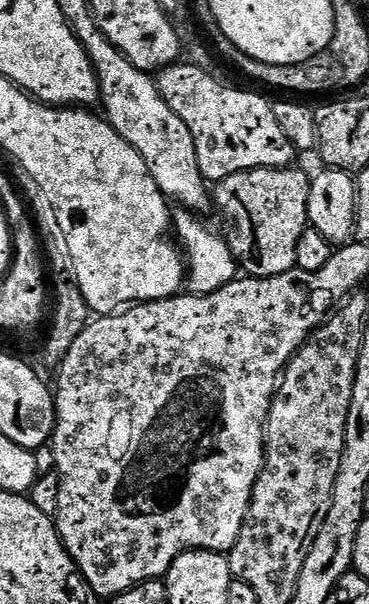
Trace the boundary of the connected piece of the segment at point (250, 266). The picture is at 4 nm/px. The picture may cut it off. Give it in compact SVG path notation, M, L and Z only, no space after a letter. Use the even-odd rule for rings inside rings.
M296 168L251 169L230 175L215 186L215 208L217 205L224 213L248 213L252 224L252 233L240 233L234 240L239 268L247 276L273 277L296 268L298 239L310 228L308 200L312 186L309 174Z

